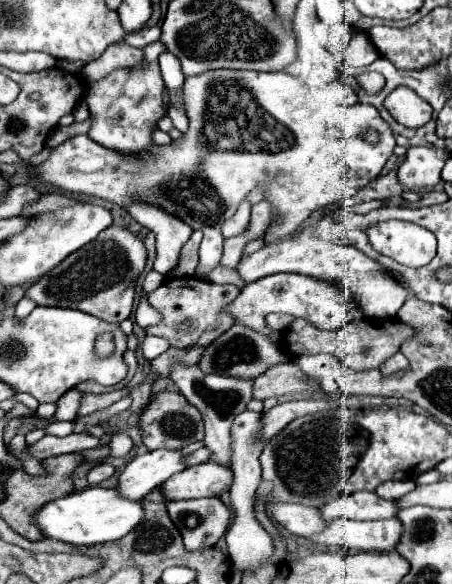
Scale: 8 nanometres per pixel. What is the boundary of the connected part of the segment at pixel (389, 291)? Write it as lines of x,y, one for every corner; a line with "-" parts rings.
311,226
303,228
295,238
277,244
267,244
255,254
243,258
237,264
237,272
245,284
251,284
263,276
277,274
277,272
295,272
295,274
315,276
321,280
339,282
353,296
357,296
363,312
373,318
395,316
407,298
407,290
401,284
397,284
393,278
389,278
381,264
371,262
363,252
359,252
353,246
341,246
337,242
323,242
315,238

